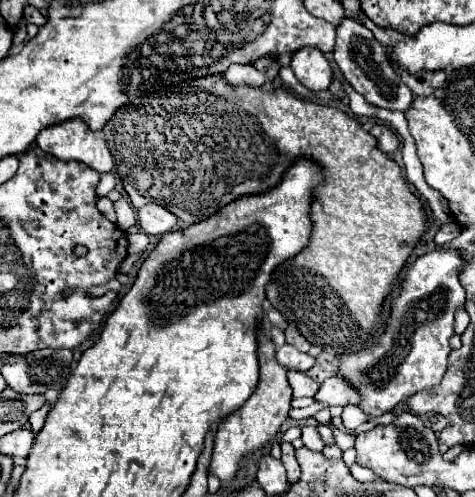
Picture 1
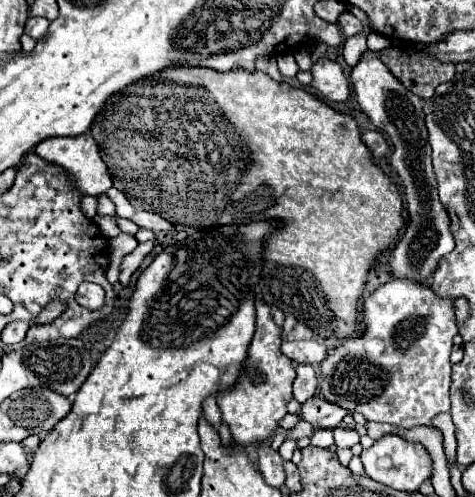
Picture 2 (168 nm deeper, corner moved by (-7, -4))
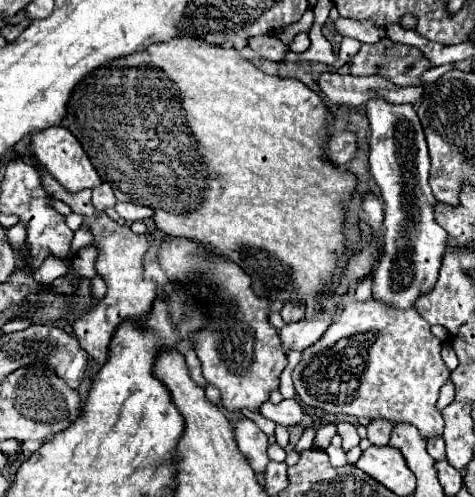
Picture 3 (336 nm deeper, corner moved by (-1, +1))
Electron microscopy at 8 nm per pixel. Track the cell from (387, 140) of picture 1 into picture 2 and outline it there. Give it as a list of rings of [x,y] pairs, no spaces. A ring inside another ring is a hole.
[[[363,131],[361,141],[367,145],[367,149],[371,151],[373,157],[381,157],[389,151],[389,145],[387,145],[385,137],[379,131]]]

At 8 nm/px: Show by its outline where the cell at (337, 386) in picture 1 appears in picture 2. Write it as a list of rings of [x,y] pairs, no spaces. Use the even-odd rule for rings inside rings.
[[[315,395],[311,397],[311,401],[305,401],[305,405],[301,405],[297,415],[303,421],[311,423],[315,429],[335,429],[341,423],[341,419],[347,415],[347,409],[337,407],[325,401],[323,397]]]

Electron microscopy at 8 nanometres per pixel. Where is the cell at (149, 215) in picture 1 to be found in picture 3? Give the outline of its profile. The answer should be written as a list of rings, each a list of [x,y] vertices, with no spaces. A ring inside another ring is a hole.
[[[119,202],[115,206],[115,212],[119,214],[121,220],[125,220],[127,224],[133,224],[137,220],[149,220],[153,218],[153,210],[147,208],[147,206],[137,206],[137,204],[125,204],[125,202]]]

